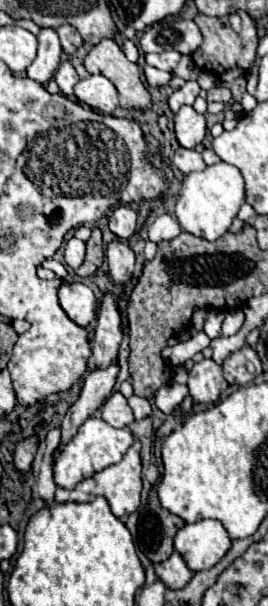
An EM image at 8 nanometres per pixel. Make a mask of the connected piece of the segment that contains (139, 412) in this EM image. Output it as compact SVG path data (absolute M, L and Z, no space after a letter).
M130 396L130 398L128 398L128 404L130 404L130 408L134 410L134 418L136 418L136 420L142 420L142 418L150 416L150 412L152 412L152 406L150 406L150 402L148 402L146 398Z

